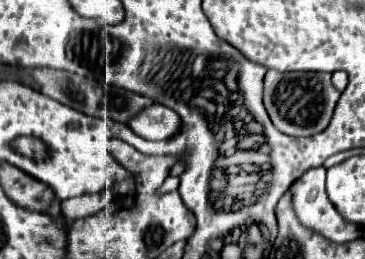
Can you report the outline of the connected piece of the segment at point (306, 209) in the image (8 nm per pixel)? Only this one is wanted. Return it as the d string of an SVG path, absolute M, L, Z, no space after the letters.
M322 166L306 170L290 186L290 194L298 220L312 232L328 238L328 222L332 224L332 220L338 220L340 214L326 196L324 174L326 168Z

